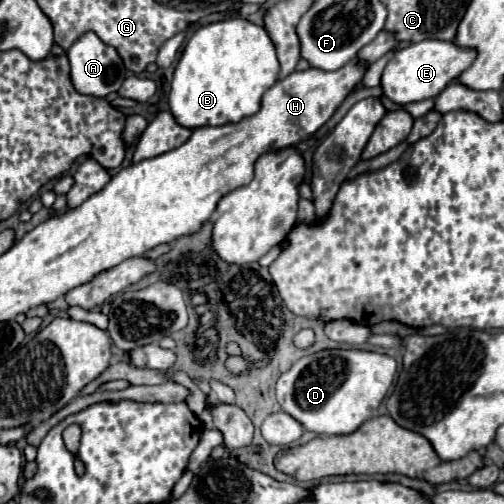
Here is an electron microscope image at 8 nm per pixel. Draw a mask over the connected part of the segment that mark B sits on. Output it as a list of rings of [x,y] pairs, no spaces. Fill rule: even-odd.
[[[227,19],[205,25],[189,39],[173,75],[169,107],[175,121],[187,129],[239,123],[259,111],[263,93],[277,81],[275,47],[261,25]]]

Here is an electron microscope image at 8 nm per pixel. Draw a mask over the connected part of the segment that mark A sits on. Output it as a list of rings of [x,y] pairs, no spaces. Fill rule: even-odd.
[[[85,33],[81,39],[77,39],[71,49],[67,49],[67,57],[71,63],[71,81],[73,87],[83,95],[93,97],[107,97],[111,93],[117,93],[125,79],[125,67],[117,51],[109,45],[105,45],[95,33]]]

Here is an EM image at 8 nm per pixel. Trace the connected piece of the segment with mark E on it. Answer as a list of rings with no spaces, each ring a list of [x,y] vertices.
[[[419,41],[405,45],[395,53],[395,57],[385,65],[381,75],[381,89],[397,105],[415,103],[423,99],[437,97],[451,81],[455,81],[475,59],[473,49],[461,49],[451,41]]]

